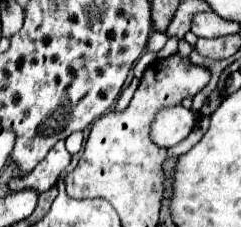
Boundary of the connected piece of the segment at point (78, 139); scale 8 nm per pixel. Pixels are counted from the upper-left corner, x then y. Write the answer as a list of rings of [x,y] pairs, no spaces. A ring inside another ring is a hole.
[[[83,131],[71,133],[71,135],[65,139],[65,143],[67,143],[67,149],[69,149],[71,155],[79,153],[79,151],[81,151],[81,143],[83,143]]]

